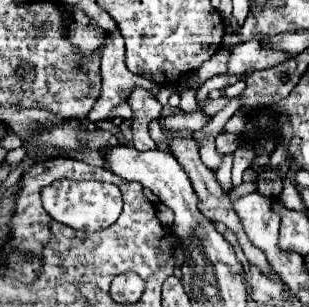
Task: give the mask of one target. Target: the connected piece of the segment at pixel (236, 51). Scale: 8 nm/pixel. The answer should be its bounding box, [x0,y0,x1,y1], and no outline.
[227,40,291,76]

